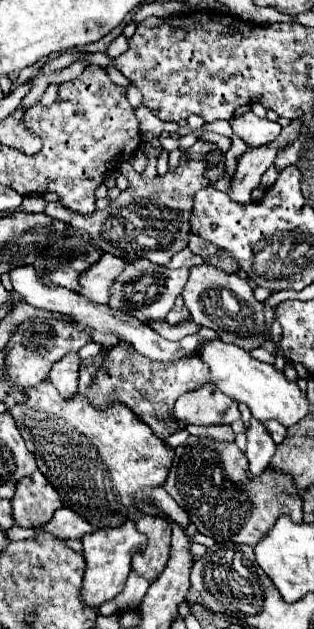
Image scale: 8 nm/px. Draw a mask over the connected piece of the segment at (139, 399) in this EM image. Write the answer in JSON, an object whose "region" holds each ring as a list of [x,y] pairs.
{"region":[[[119,339],[117,347],[105,349],[103,355],[95,355],[81,363],[79,393],[87,395],[91,403],[95,403],[95,407],[103,407],[114,401],[125,403],[143,423],[153,429],[159,439],[167,439],[169,435],[183,429],[183,425],[173,415],[173,405],[177,397],[191,389],[199,389],[209,381],[209,367],[201,361],[199,353],[193,353],[185,359],[161,363],[135,353],[125,339]]]}

